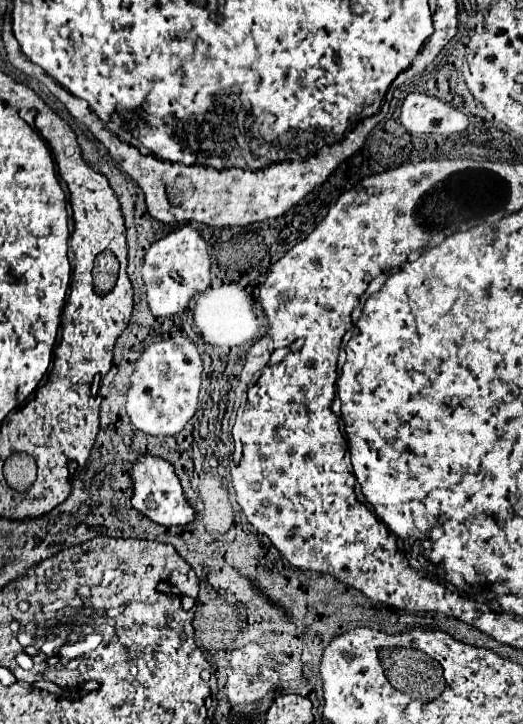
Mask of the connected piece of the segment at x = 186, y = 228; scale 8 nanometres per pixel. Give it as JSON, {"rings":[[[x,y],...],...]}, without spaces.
{"rings":[[[189,223],[151,243],[141,267],[141,277],[145,281],[151,313],[155,317],[171,317],[175,313],[181,313],[187,307],[189,299],[195,293],[205,291],[205,287],[209,285],[209,265],[211,261],[207,243],[201,233]]]}

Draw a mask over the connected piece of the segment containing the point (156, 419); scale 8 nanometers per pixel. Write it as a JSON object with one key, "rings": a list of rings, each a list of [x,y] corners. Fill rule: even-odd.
{"rings":[[[169,337],[147,347],[133,363],[131,387],[127,391],[127,413],[131,423],[151,435],[175,435],[198,408],[203,359],[195,343],[187,337]],[[143,397],[143,401],[137,401]]]}

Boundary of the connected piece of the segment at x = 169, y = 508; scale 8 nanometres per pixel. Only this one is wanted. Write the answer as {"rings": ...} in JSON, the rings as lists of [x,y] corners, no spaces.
{"rings":[[[139,455],[133,465],[131,465],[131,481],[133,481],[133,507],[137,511],[141,511],[143,515],[147,515],[151,521],[159,523],[159,525],[185,525],[189,521],[193,521],[195,511],[193,507],[187,503],[183,487],[179,483],[179,477],[175,475],[173,465],[163,459],[163,457],[155,457],[155,455]]]}

